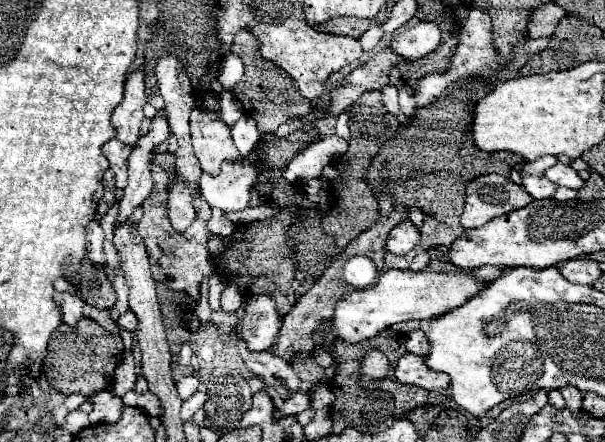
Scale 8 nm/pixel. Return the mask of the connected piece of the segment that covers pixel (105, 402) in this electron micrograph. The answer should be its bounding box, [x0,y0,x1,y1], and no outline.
[90,390,122,424]

